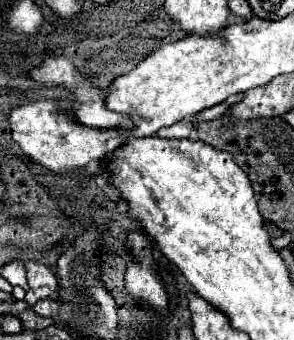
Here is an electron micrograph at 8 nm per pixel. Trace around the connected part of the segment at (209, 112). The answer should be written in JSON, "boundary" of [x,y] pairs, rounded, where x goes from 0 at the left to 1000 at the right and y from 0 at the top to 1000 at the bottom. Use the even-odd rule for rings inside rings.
{"boundary":[[[827,274],[816,276],[799,276],[782,282],[776,291],[769,291],[762,300],[752,306],[741,306],[721,318],[697,321],[673,332],[663,341],[663,359],[656,362],[660,368],[680,356],[680,353],[728,353],[738,347],[748,347],[765,338],[765,332],[803,303],[813,303],[823,297],[830,285]]]}

